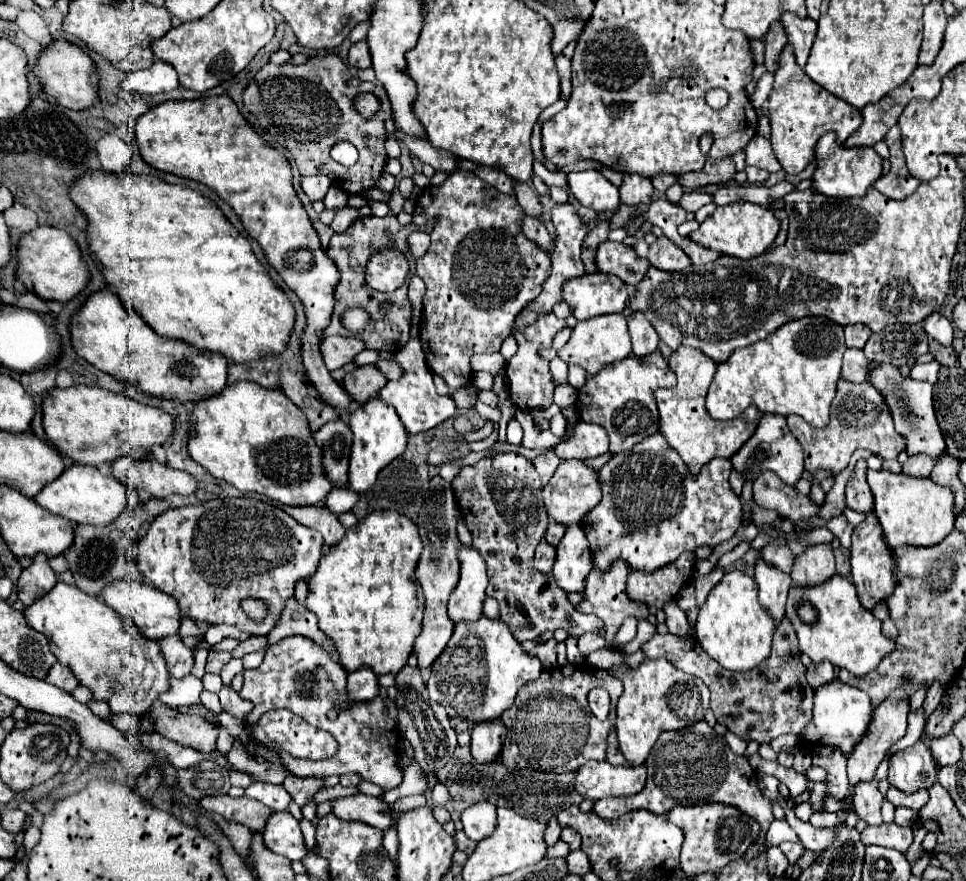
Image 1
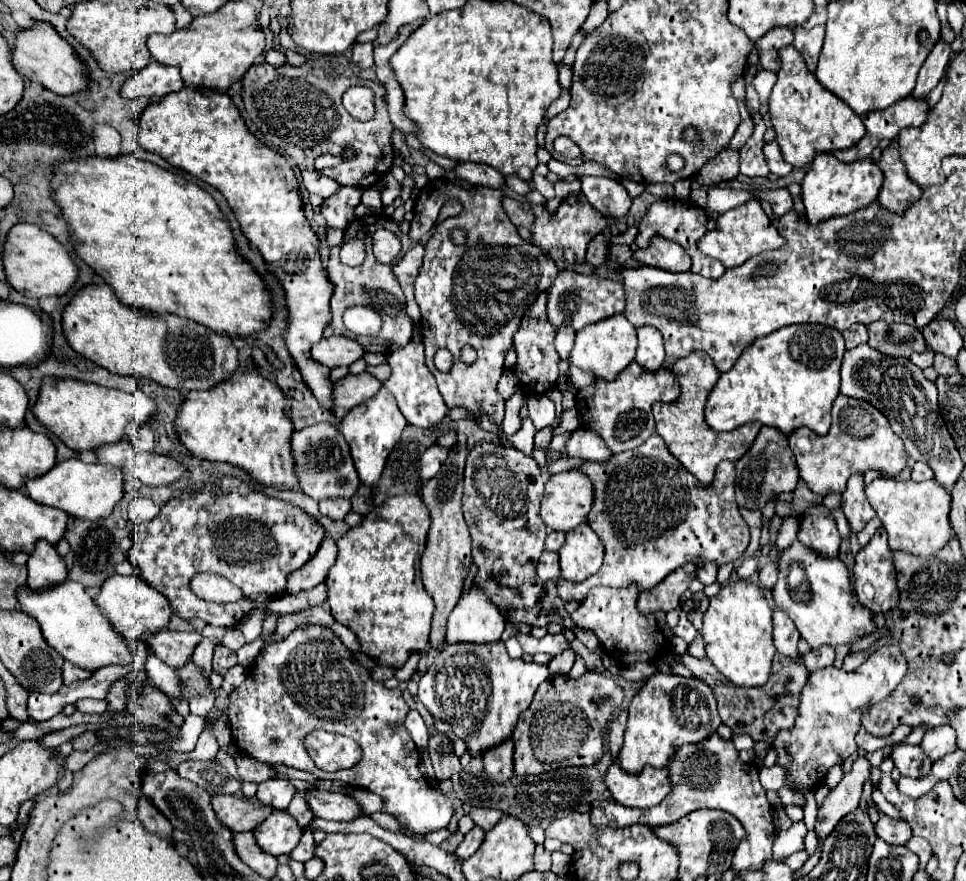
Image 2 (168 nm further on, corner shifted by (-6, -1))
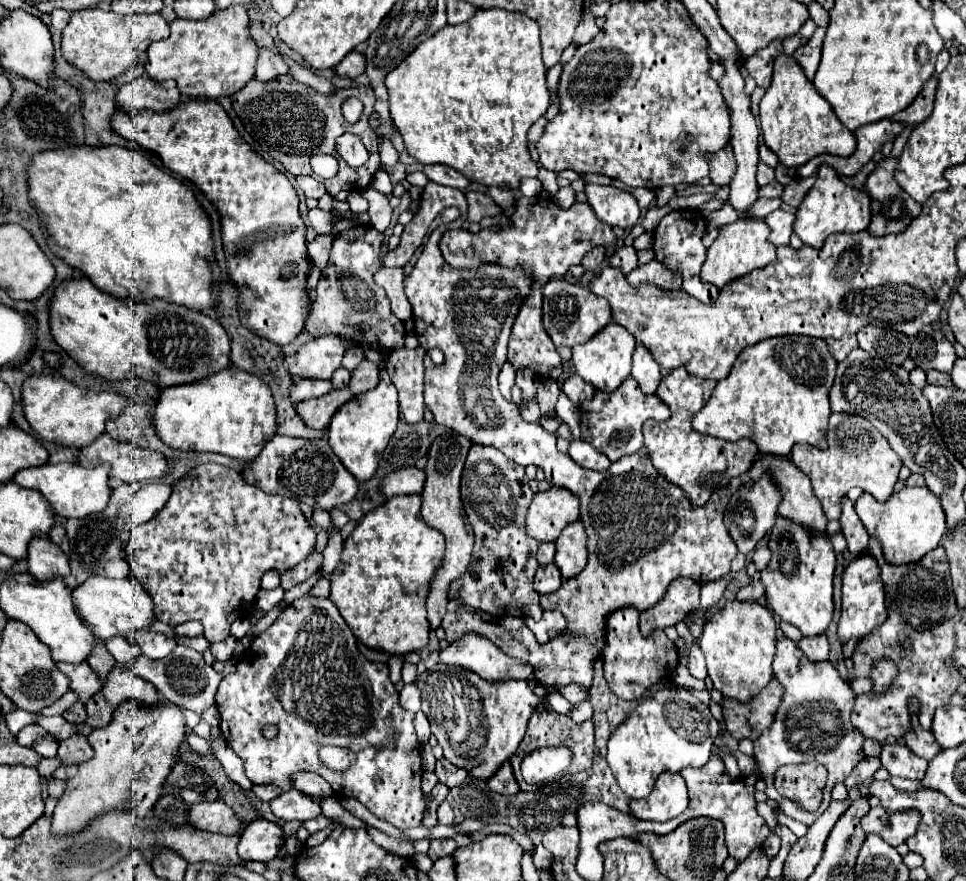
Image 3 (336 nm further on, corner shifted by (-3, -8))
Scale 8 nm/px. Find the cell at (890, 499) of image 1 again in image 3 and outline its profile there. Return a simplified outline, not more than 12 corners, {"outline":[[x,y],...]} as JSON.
{"outline":[[927,487],[855,511],[893,565],[921,561],[947,529]]}

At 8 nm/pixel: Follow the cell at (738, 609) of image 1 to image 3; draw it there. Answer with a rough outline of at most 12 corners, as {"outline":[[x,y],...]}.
{"outline":[[729,601],[699,647],[723,697],[753,699],[773,677],[775,619]]}

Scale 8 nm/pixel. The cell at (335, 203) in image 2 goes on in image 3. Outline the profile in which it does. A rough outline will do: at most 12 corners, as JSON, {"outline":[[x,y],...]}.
{"outline":[[317,235],[307,247],[317,267],[325,267],[333,235]]}

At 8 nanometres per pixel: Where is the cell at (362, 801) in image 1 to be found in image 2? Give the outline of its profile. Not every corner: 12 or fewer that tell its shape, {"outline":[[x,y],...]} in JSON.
{"outline":[[306,790],[314,816],[348,822],[360,806],[344,792]]}

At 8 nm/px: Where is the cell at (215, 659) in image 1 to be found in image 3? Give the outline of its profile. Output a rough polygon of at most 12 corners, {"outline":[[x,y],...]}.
{"outline":[[233,637],[213,643],[209,649],[217,661],[231,659],[237,641]]}

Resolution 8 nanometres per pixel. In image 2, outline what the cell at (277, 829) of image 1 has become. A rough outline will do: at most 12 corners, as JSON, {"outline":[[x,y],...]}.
{"outline":[[274,810],[252,832],[272,856],[288,856],[302,828],[286,810]]}

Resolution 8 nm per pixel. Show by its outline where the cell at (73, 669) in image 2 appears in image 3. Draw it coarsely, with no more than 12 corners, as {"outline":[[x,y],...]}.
{"outline":[[57,663],[79,701],[101,689],[89,663]]}

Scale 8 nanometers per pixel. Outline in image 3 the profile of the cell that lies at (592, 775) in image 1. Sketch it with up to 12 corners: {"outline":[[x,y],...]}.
{"outline":[[663,773],[649,797],[631,799],[637,819],[669,821],[687,807],[679,773]]}

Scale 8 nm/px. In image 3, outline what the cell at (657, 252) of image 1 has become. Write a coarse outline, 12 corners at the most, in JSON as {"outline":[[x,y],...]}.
{"outline":[[653,261],[627,275],[631,285],[679,289],[681,273]]}

